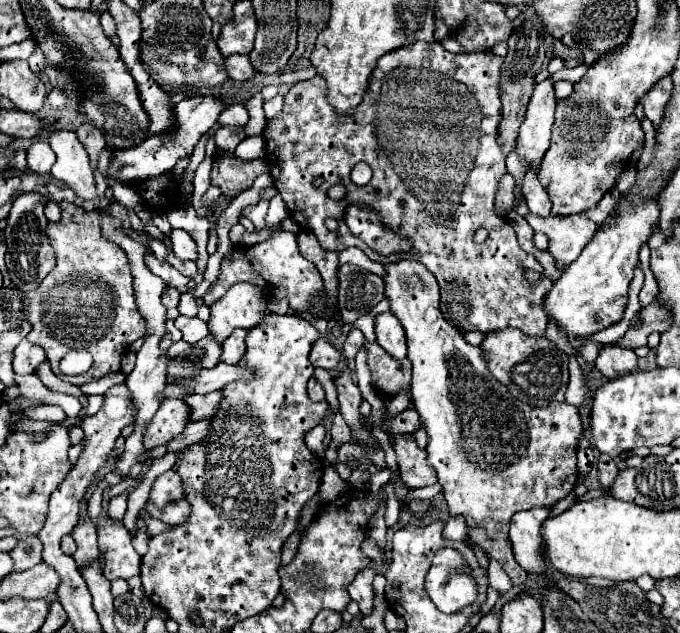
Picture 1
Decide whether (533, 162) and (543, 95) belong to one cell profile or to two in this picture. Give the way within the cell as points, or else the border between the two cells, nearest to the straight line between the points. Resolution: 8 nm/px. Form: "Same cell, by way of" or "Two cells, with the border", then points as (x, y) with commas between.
Same cell, by way of (540, 128)

